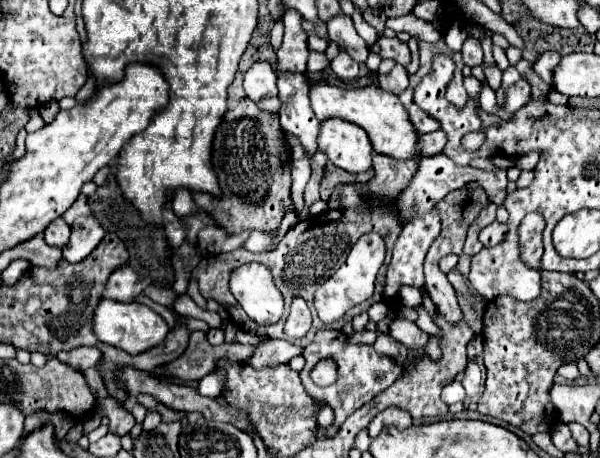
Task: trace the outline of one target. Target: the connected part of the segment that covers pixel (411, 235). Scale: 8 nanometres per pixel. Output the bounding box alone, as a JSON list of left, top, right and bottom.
[384,208,440,306]

